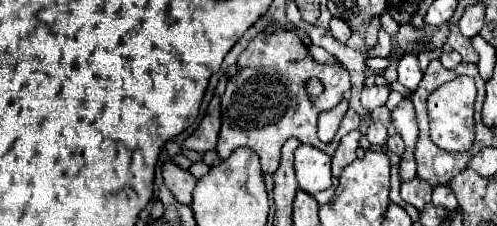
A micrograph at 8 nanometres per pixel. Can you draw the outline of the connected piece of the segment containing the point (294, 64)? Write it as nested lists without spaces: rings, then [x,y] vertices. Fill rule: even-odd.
[[[282,30],[274,34],[258,34],[246,50],[238,58],[238,74],[228,80],[226,92],[222,96],[220,112],[222,112],[222,128],[218,136],[216,152],[222,160],[226,160],[234,148],[248,146],[258,152],[262,170],[274,174],[280,162],[280,148],[288,138],[300,138],[304,144],[312,144],[322,148],[328,156],[334,154],[340,138],[350,130],[358,128],[360,116],[356,112],[348,112],[340,124],[338,134],[332,142],[324,144],[318,140],[318,114],[334,108],[342,102],[344,94],[350,90],[350,74],[340,64],[318,64],[308,54],[308,48],[302,44],[294,30]],[[308,78],[320,78],[326,86],[324,92],[310,100],[304,90],[304,82]]]

